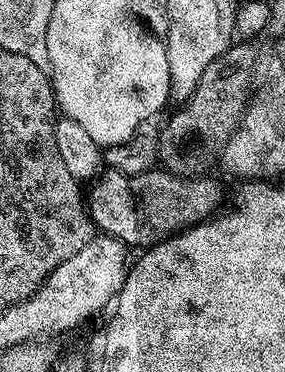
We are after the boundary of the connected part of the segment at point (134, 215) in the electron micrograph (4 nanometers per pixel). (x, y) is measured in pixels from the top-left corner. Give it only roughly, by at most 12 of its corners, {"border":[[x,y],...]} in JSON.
{"border":[[106,170],[99,233],[145,250],[215,215],[222,188]]}

